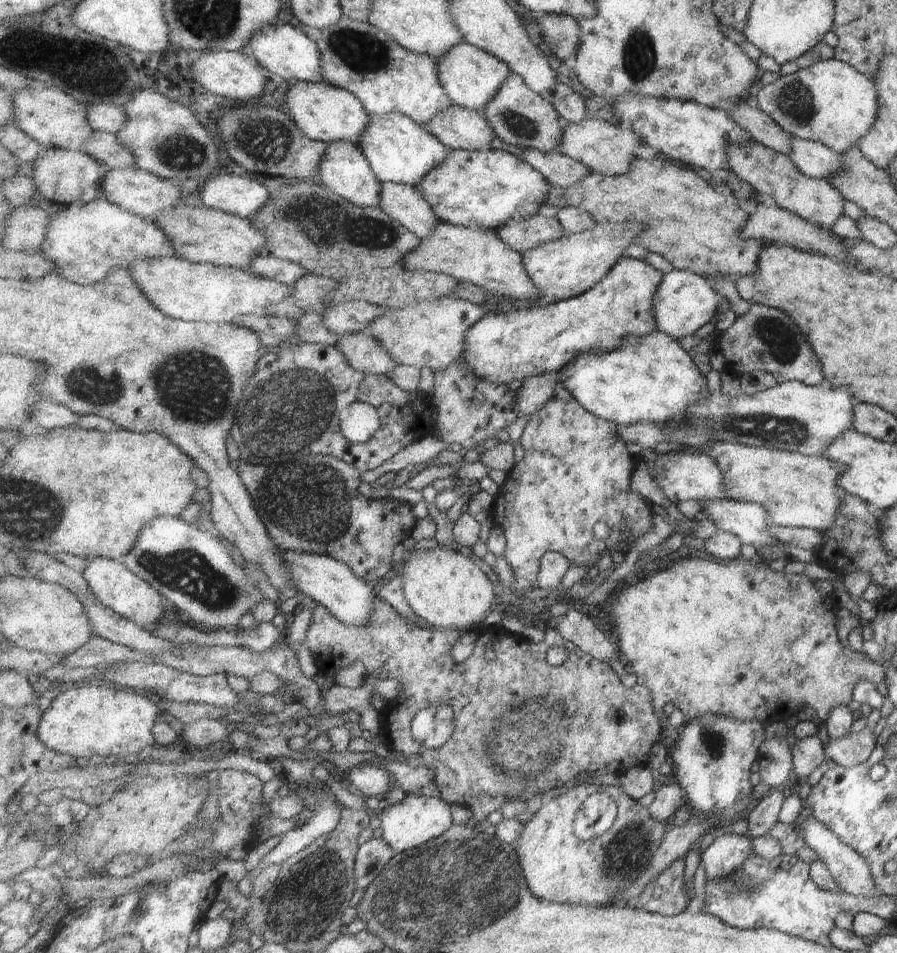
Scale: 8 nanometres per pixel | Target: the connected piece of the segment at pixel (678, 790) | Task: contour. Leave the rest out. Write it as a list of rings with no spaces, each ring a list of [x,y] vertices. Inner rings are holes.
[[[678,782],[659,787],[648,809],[655,820],[670,823],[670,818],[677,810],[686,805],[687,800],[684,789]]]

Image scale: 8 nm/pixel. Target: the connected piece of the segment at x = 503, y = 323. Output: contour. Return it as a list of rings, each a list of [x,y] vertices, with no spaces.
[[[625,256],[592,289],[579,296],[536,309],[511,309],[506,313],[488,312],[477,324],[469,327],[465,337],[462,356],[480,379],[496,385],[508,385],[517,380],[543,373],[558,373],[567,363],[575,360],[582,352],[609,352],[620,348],[622,340],[629,335],[645,336],[656,330],[652,302],[657,287],[663,280],[663,273],[643,259]]]

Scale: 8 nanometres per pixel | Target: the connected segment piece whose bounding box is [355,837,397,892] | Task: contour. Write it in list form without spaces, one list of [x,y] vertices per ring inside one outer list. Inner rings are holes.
[[[382,838],[369,839],[363,844],[357,853],[357,864],[355,864],[355,882],[357,890],[365,890],[375,882],[375,879],[385,870],[397,854],[394,848],[387,844]]]

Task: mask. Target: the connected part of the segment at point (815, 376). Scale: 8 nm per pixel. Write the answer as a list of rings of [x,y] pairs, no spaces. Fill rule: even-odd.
[[[751,304],[744,315],[734,318],[726,330],[713,342],[715,352],[723,357],[724,368],[734,376],[751,371],[768,372],[776,384],[799,381],[804,385],[818,386],[822,379],[818,360],[805,344],[801,332],[795,332],[795,324],[779,309]]]

